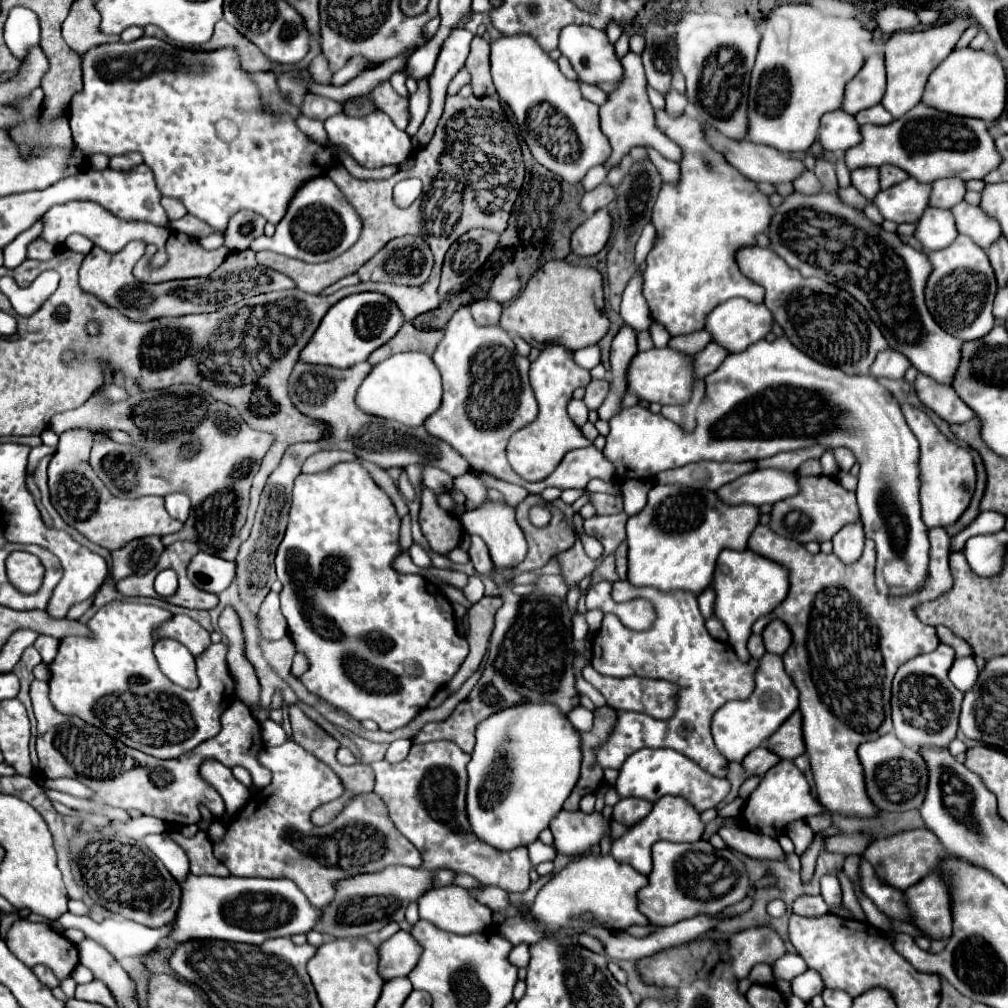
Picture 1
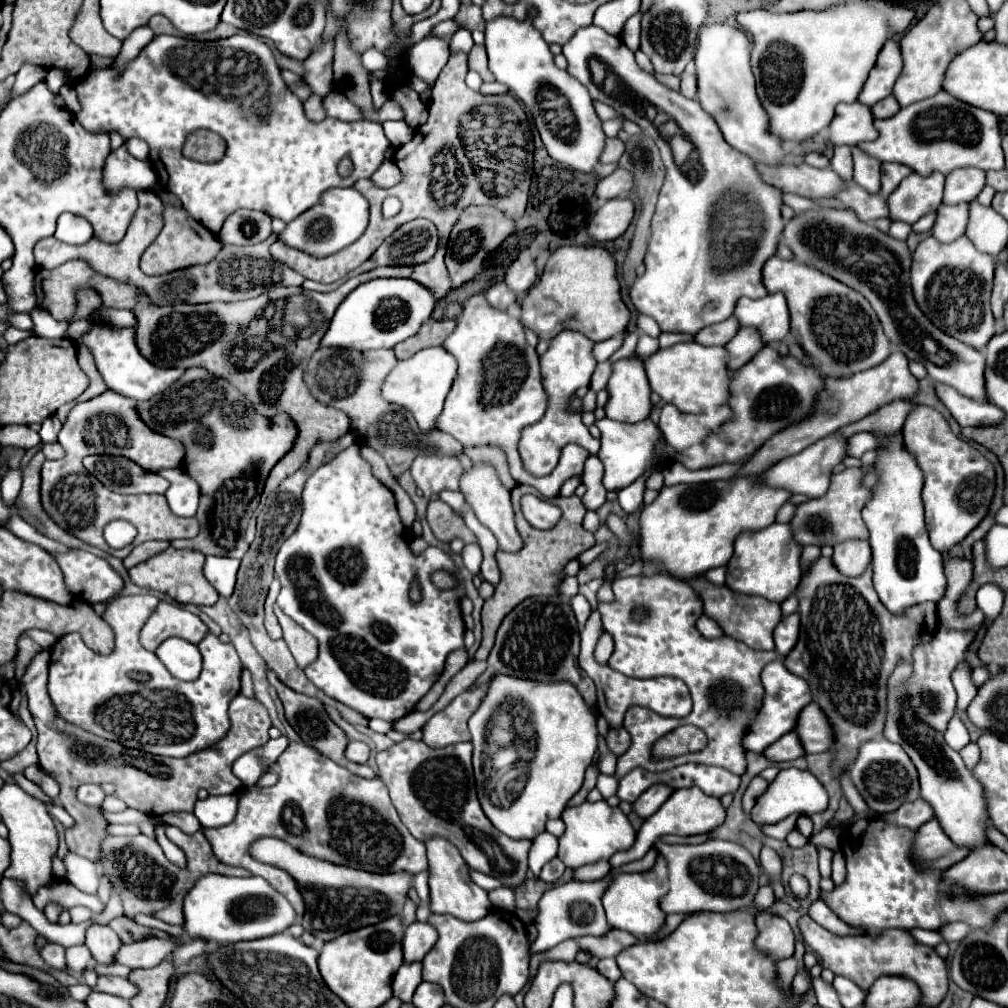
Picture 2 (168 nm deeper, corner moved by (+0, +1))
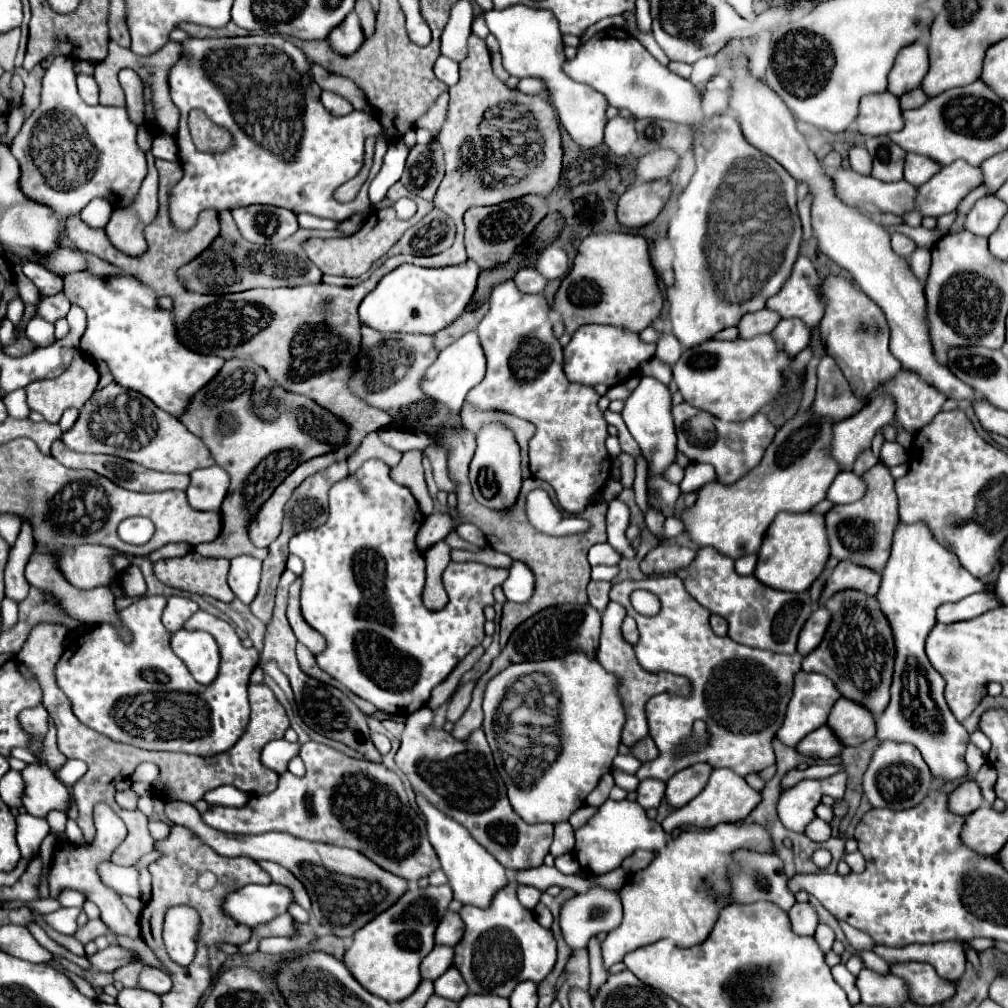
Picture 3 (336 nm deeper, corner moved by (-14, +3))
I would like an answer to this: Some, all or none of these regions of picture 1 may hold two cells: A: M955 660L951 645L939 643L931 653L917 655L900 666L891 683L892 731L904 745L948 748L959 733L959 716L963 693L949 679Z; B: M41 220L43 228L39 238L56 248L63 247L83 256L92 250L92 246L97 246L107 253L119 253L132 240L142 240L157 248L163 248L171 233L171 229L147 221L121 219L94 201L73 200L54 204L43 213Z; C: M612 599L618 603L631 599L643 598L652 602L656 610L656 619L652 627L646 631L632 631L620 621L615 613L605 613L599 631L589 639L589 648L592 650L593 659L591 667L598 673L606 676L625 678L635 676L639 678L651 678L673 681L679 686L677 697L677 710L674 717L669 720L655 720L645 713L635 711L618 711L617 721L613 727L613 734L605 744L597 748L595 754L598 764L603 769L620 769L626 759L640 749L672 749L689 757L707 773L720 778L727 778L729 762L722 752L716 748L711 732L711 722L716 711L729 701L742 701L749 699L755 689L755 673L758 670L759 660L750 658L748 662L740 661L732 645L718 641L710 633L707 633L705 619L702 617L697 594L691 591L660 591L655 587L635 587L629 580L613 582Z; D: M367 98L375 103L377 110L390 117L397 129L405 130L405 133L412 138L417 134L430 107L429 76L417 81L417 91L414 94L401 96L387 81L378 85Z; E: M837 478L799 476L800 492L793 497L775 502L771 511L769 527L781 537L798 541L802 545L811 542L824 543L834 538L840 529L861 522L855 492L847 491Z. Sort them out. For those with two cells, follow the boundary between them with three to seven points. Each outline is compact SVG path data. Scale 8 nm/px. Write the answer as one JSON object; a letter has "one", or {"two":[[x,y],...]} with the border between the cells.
{"A":"one","B":{"two":[[93,245],[82,234],[72,233],[62,243],[62,246]]},"C":"one","D":{"two":[[408,95],[410,118],[405,129]]},"E":"one"}

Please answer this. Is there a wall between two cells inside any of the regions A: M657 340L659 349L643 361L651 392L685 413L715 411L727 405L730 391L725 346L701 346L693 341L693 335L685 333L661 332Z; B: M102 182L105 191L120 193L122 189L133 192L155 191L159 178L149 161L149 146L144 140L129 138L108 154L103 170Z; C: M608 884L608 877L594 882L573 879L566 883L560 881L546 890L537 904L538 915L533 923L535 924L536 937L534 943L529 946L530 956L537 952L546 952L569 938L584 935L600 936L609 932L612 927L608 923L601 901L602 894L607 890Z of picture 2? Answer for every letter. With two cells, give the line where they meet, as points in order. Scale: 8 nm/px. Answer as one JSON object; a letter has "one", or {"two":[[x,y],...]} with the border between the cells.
{"A":{"two":[[692,341],[677,342],[659,349]]},"B":{"two":[[124,145],[124,148],[129,153],[138,159],[148,161]]},"C":"one"}

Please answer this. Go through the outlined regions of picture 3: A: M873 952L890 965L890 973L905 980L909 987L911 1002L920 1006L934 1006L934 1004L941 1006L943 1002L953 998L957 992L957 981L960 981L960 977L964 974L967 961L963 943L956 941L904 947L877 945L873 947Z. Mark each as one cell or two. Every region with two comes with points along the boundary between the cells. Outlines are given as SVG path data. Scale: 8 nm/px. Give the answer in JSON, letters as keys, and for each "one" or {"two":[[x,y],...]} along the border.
{"A":{"two":[[890,965],[893,962],[907,962],[910,960],[927,962],[941,977],[956,982]]}}

